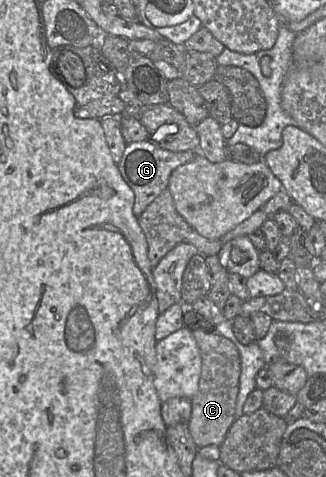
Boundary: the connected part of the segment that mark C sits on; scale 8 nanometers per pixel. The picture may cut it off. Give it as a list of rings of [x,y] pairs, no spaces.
[[[193,330],[202,365],[197,393],[191,399],[189,432],[198,448],[220,446],[235,421],[236,400],[239,392],[241,358],[236,345],[228,338],[213,332]]]

